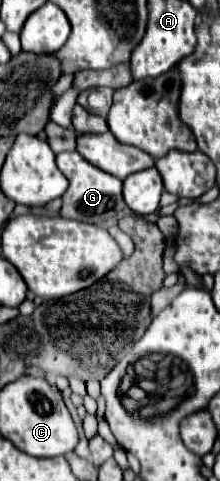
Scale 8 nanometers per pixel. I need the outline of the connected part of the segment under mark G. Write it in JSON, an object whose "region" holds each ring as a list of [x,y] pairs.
{"region":[[[78,151],[56,155],[56,165],[70,183],[68,191],[62,195],[62,207],[58,213],[60,217],[76,219],[76,221],[92,223],[92,225],[106,225],[106,223],[112,223],[120,215],[120,211],[126,207],[126,203],[122,199],[122,181],[118,177],[94,167],[86,159],[82,159],[82,155]]]}

